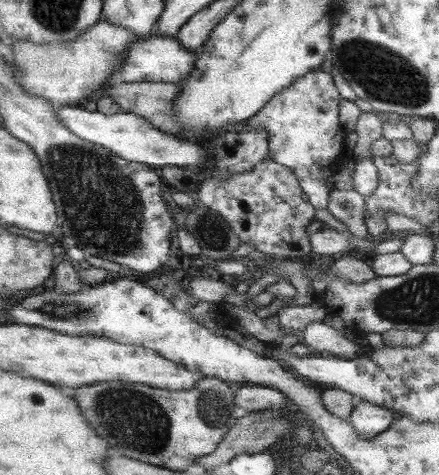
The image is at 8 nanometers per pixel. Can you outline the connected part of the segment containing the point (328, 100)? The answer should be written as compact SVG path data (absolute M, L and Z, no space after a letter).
M321 69L311 71L302 78L299 78L293 86L289 86L282 93L275 94L263 110L243 126L241 131L261 126L267 130L268 139L268 158L290 169L297 177L302 192L309 196L309 203L313 207L326 207L329 202L329 163L333 163L333 139L335 137L343 137L345 139L345 131L339 123L339 91L333 85L333 79L329 73L325 73Z

